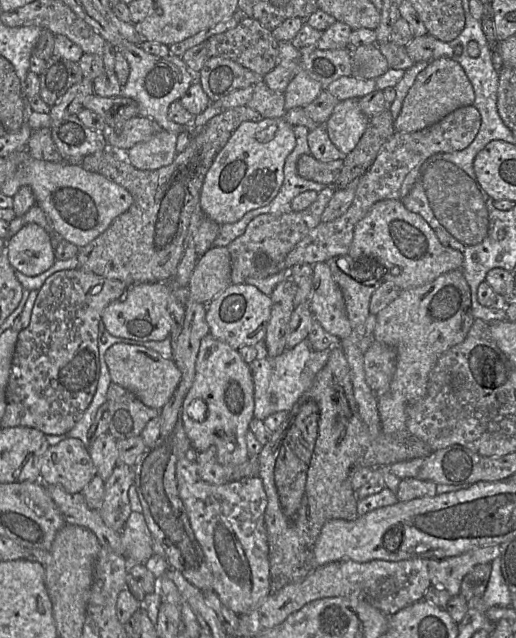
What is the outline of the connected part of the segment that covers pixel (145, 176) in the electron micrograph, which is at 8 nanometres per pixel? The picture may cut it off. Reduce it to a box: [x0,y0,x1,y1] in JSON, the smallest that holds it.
[77,106,262,286]

